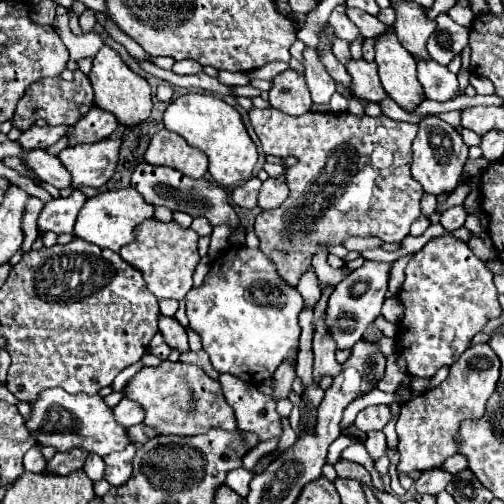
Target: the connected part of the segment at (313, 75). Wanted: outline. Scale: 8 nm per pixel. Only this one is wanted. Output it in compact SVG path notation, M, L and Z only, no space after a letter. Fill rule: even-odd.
M314 48L304 50L304 78L308 84L308 90L312 94L314 104L328 104L330 96L336 92L336 84L326 72L324 64L318 58L318 52Z

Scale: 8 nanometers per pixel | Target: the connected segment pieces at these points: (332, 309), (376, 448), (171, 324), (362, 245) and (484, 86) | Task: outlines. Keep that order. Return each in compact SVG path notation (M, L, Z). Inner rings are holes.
M366 260L358 270L354 270L348 278L344 278L334 288L334 292L328 298L328 308L326 308L326 328L330 332L330 338L336 342L336 348L340 350L352 348L356 342L362 340L362 334L368 328L368 324L380 316L384 296L388 290L390 268L392 264ZM356 282L358 282L358 290L356 290Z
M368 432L368 436L366 436L366 448L368 448L372 460L378 460L380 456L384 456L386 436L382 432Z
M160 314L158 316L158 328L166 340L166 344L170 348L176 348L180 352L186 352L188 350L188 336L186 336L186 330L182 328L182 324L174 318L174 316L164 316Z
M348 238L344 242L344 246L348 250L358 250L358 252L366 252L366 250L374 250L382 246L380 238Z
M472 74L469 82L475 88L478 95L492 95L495 93L493 83L487 78Z

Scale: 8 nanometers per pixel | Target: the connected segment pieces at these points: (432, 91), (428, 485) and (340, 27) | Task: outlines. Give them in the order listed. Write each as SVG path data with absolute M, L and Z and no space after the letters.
M416 60L418 62L418 80L424 88L428 100L446 102L458 96L458 78L446 66L434 60Z
M432 468L422 472L422 476L416 480L416 490L426 492L426 494L440 494L446 490L446 484L450 484L454 476L442 468Z
M342 4L334 8L334 12L332 12L332 16L330 16L330 26L334 26L336 36L342 38L342 40L346 40L348 44L352 44L354 40L360 38L358 28L354 28L354 24L344 16L344 8L342 8Z

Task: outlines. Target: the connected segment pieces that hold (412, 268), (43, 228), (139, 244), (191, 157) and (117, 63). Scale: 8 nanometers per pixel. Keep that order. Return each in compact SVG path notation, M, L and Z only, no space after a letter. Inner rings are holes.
M452 234L430 240L414 254L404 274L406 280L398 298L406 312L398 330L398 352L408 360L412 376L430 378L440 366L454 364L484 324L500 316L502 308L496 298L492 272Z
M74 188L68 198L56 198L54 202L46 204L38 216L38 230L40 232L56 232L56 234L74 234L74 222L80 208L86 202L86 194L80 188Z
M146 220L146 224L138 224L138 236L134 236L134 244L126 244L120 250L120 256L134 268L138 268L150 288L150 292L158 298L174 298L182 300L192 288L192 274L200 262L198 254L198 234L192 228L182 228L176 220Z
M160 130L152 136L144 160L148 164L176 168L190 178L202 178L208 170L206 154L170 130Z
M102 46L100 52L94 56L94 64L90 70L90 82L94 88L94 104L102 110L112 112L118 122L122 122L124 126L132 126L132 124L140 124L150 116L152 110L152 92L150 92L150 84L136 72L132 72L122 56L112 50L110 46Z

